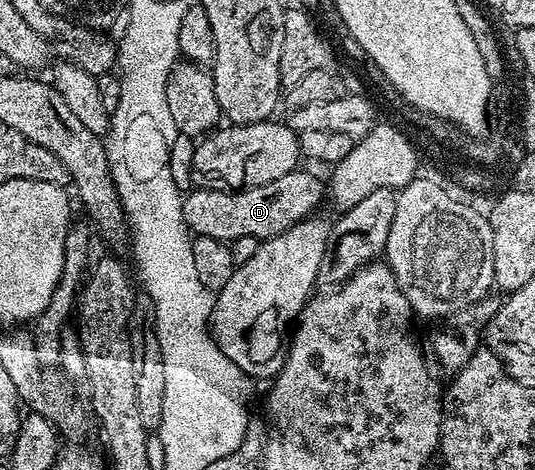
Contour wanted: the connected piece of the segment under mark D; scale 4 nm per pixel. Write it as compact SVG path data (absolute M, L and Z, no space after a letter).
M296 169L285 173L285 177L277 177L277 181L269 181L269 185L260 187L245 187L242 189L219 189L223 191L198 191L192 190L183 200L183 220L190 229L192 236L213 237L230 241L237 237L257 237L260 241L271 239L285 229L297 225L303 219L314 216L315 211L325 199L325 183L315 175L310 175L304 169Z

